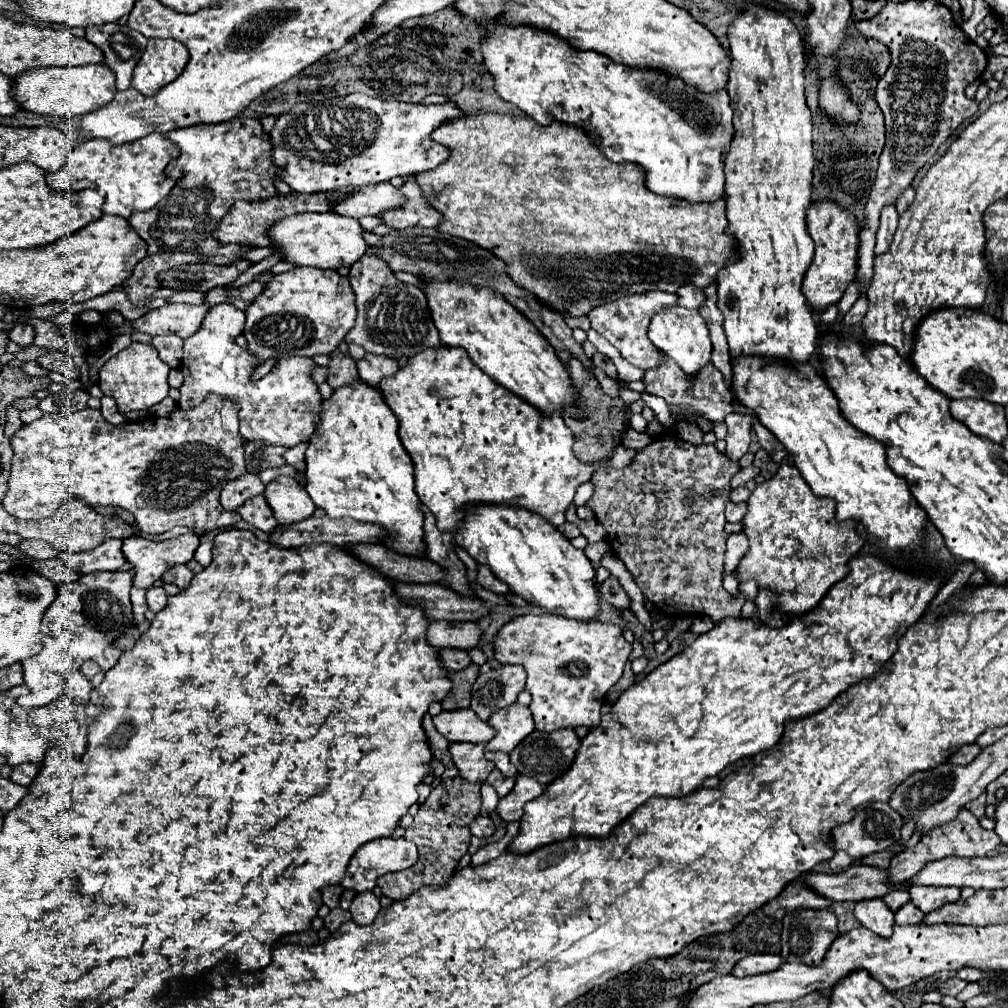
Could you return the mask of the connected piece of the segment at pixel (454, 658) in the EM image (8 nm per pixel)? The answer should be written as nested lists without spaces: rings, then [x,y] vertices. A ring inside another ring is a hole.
[[[440,648],[438,654],[440,654],[440,664],[442,664],[448,672],[466,668],[466,666],[470,664],[470,658],[468,658],[468,654],[466,654],[464,650],[448,650],[448,648]]]

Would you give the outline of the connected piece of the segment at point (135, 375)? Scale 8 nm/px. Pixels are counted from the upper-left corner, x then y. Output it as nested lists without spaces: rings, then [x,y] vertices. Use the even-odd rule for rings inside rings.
[[[132,342],[126,350],[112,356],[98,372],[98,386],[106,396],[112,396],[118,404],[118,412],[126,414],[132,410],[148,410],[160,404],[168,396],[168,372],[170,366],[158,358],[158,350],[152,344]]]

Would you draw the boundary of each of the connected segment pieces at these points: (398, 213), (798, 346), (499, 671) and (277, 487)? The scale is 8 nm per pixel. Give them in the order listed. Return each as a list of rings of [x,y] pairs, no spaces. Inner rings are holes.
[[[410,176],[402,186],[402,192],[404,192],[404,196],[408,196],[408,202],[404,204],[404,208],[380,214],[380,218],[384,220],[386,226],[402,230],[402,228],[408,228],[408,226],[438,228],[442,224],[444,216],[436,208],[426,204],[422,190],[416,183],[414,176]]]
[[[748,4],[742,14],[736,16],[736,20],[728,26],[728,42],[730,42],[730,56],[732,56],[732,70],[730,70],[730,80],[728,80],[728,96],[730,96],[730,106],[734,110],[734,138],[732,138],[732,148],[726,156],[726,218],[728,218],[728,234],[734,234],[738,240],[738,250],[740,250],[740,262],[726,264],[716,278],[718,284],[718,310],[724,316],[724,332],[728,338],[728,348],[732,358],[740,356],[766,356],[766,358],[778,358],[782,362],[808,362],[810,356],[816,350],[816,340],[818,340],[818,330],[816,330],[816,320],[812,310],[806,306],[806,298],[802,294],[802,278],[806,270],[810,268],[810,262],[814,258],[814,240],[810,238],[806,230],[806,210],[810,206],[810,186],[812,186],[812,168],[814,168],[814,154],[812,154],[812,116],[810,108],[806,106],[804,98],[804,46],[802,46],[802,36],[794,22],[786,16],[780,14],[768,6],[762,4]]]
[[[490,660],[480,666],[480,674],[472,686],[472,702],[470,708],[476,712],[480,720],[488,720],[496,710],[506,708],[516,702],[516,696],[522,692],[526,680],[526,672],[520,666],[504,666],[496,660]]]
[[[278,476],[272,480],[264,490],[264,498],[274,510],[274,516],[280,524],[300,522],[304,518],[310,518],[316,510],[306,488],[292,476]]]

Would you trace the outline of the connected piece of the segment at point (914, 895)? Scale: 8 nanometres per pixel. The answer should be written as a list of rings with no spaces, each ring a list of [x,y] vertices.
[[[912,886],[908,892],[910,892],[912,904],[926,914],[946,904],[952,904],[960,898],[958,888],[944,888],[944,886]]]

